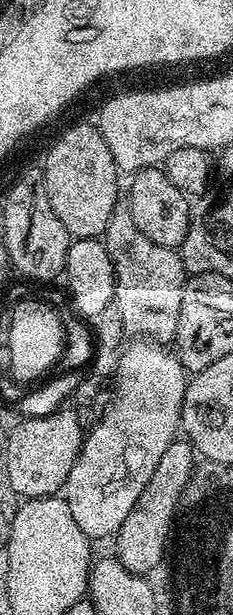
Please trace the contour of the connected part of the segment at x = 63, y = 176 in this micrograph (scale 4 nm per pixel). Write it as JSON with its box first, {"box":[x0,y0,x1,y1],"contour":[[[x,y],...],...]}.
{"box":[41,126,121,239],"contour":[[[91,126],[73,127],[73,131],[56,145],[47,170],[41,176],[49,195],[49,203],[53,207],[53,215],[65,223],[65,231],[69,231],[75,239],[102,238],[105,227],[109,227],[109,215],[113,215],[116,205],[121,201],[121,170],[115,165],[113,155],[109,155],[105,139],[96,136]]]}

